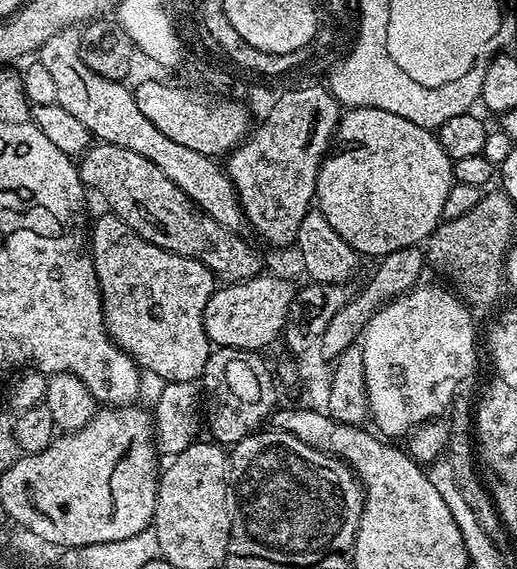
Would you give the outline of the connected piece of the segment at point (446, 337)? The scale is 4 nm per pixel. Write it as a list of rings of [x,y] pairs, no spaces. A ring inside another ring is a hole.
[[[424,285],[413,287],[383,306],[367,322],[360,338],[369,417],[375,422],[375,429],[386,438],[405,437],[421,422],[441,417],[451,407],[458,384],[476,368],[476,334],[471,309],[453,291]]]

